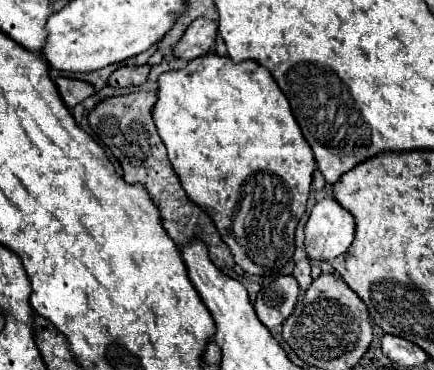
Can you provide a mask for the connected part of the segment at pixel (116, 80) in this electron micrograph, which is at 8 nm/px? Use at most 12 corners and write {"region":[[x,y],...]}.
{"region":[[127,61],[111,73],[109,85],[125,89],[143,85],[149,65],[135,67]]}

